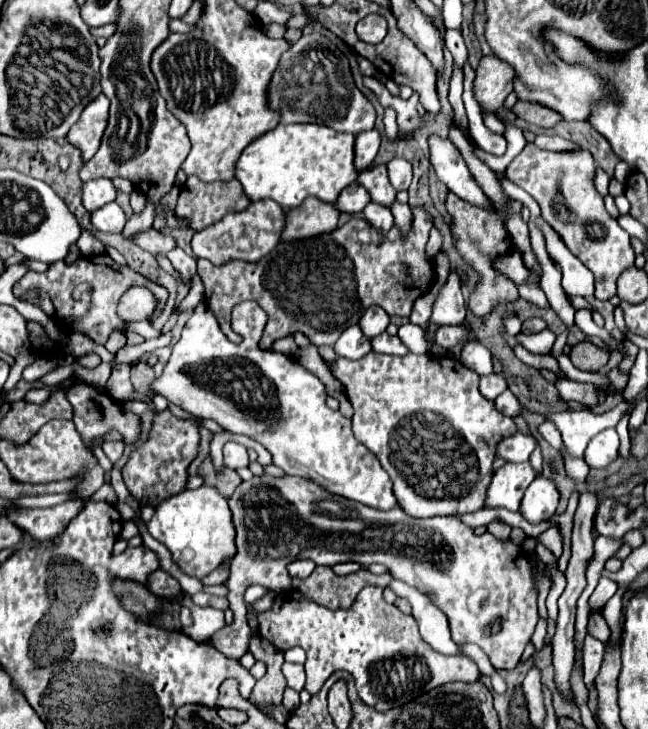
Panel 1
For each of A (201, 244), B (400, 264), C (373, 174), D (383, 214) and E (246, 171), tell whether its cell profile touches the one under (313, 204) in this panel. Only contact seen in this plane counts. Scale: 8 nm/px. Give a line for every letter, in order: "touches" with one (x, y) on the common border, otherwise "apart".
A: touches (284, 225)
B: touches (310, 237)
C: apart
D: apart
E: touches (314, 196)

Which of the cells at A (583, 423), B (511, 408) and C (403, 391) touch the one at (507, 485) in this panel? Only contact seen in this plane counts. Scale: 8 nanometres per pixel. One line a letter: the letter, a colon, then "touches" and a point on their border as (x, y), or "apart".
A: apart
B: apart
C: touches (488, 487)

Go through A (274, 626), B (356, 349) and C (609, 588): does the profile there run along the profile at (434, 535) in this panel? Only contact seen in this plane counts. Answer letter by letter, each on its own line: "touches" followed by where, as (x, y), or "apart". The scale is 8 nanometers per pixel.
A: touches (284, 591)
B: apart
C: apart

